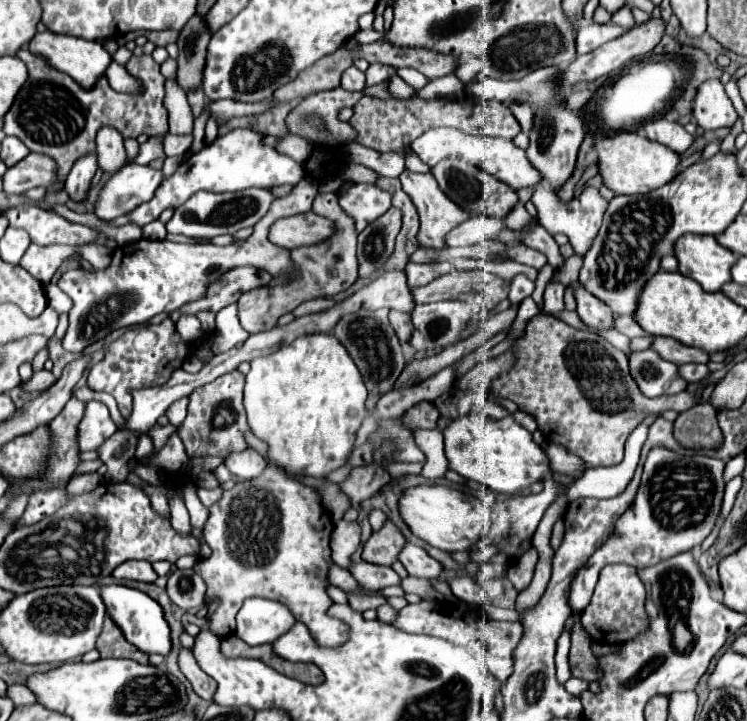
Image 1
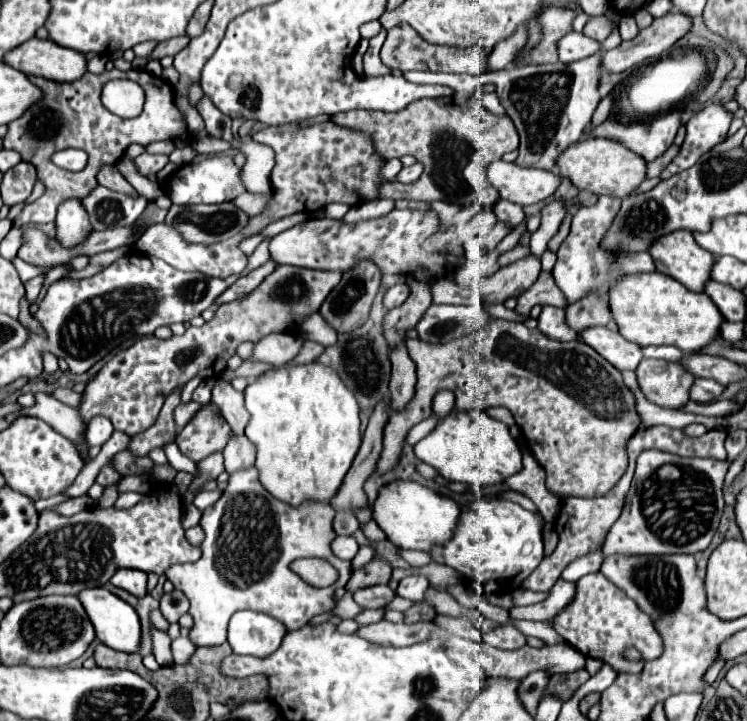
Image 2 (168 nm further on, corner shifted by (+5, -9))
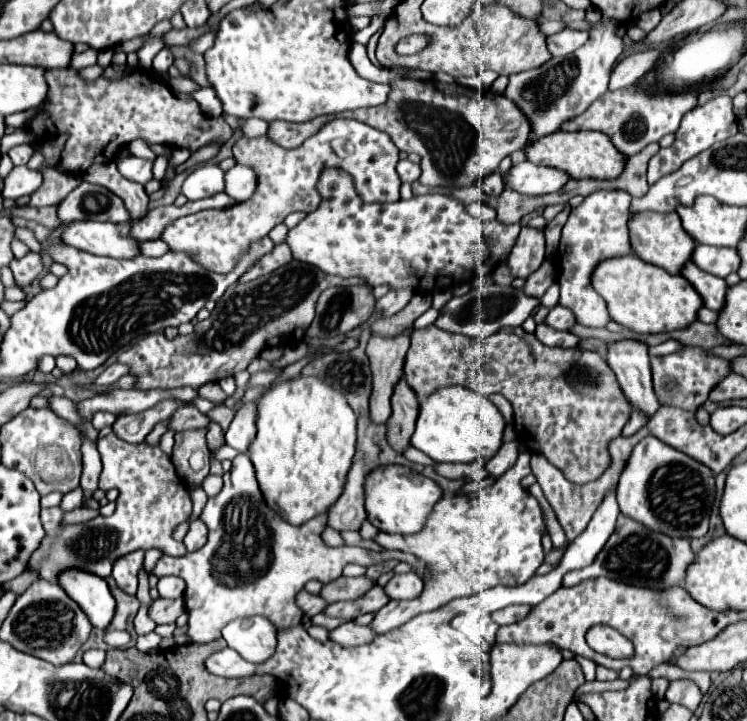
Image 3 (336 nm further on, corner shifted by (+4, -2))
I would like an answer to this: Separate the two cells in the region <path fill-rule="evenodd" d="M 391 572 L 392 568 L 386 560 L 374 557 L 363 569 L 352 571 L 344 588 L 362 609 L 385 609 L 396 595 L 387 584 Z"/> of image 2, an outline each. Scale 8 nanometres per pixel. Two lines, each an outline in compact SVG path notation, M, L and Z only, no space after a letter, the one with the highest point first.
M374 557L363 569L352 571L349 581L345 585L347 593L356 590L376 586L376 584L387 584L392 576L390 564L382 557Z
M376 584L356 590L351 595L355 603L364 610L385 609L385 606L395 598L396 592L391 590L388 584Z

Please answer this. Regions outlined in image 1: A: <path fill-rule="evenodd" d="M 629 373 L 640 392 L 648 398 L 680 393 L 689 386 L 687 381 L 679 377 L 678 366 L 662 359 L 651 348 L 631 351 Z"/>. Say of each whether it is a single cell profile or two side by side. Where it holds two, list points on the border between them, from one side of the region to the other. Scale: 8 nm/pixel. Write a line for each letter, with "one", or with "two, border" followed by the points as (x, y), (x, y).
A: one

